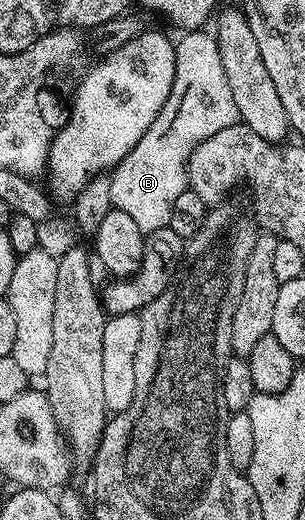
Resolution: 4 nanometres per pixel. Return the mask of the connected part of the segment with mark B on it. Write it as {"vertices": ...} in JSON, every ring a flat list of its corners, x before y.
{"vertices":[[187,31,180,37,183,38,174,42,175,78,169,99,165,99,149,131,141,135,141,143,137,143,137,147,133,147,133,151,129,151,129,155,125,155,125,159,121,159,121,163,110,174,112,206,131,216,133,223,137,223,137,227,145,235,166,226,177,195,181,195,189,187,187,161,191,157,192,149,209,139,209,135,239,121,239,112,225,79,225,67,221,67,221,55,214,36,207,31]]}

